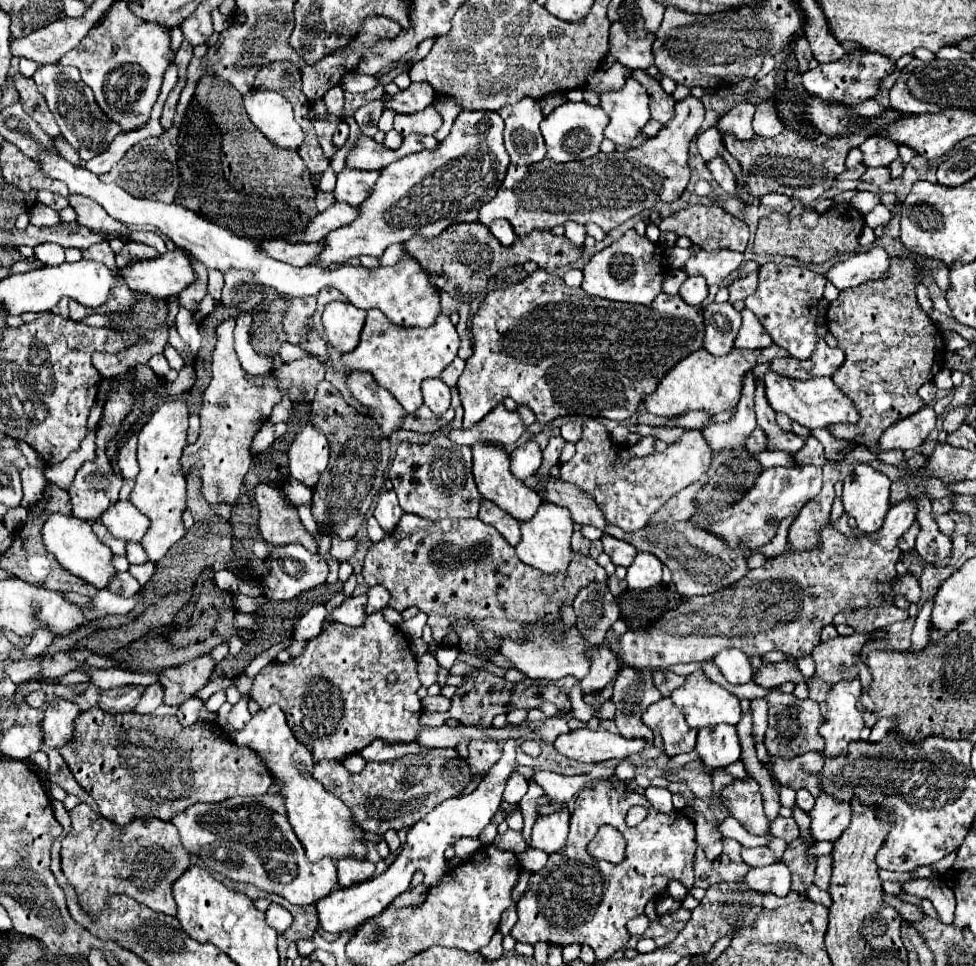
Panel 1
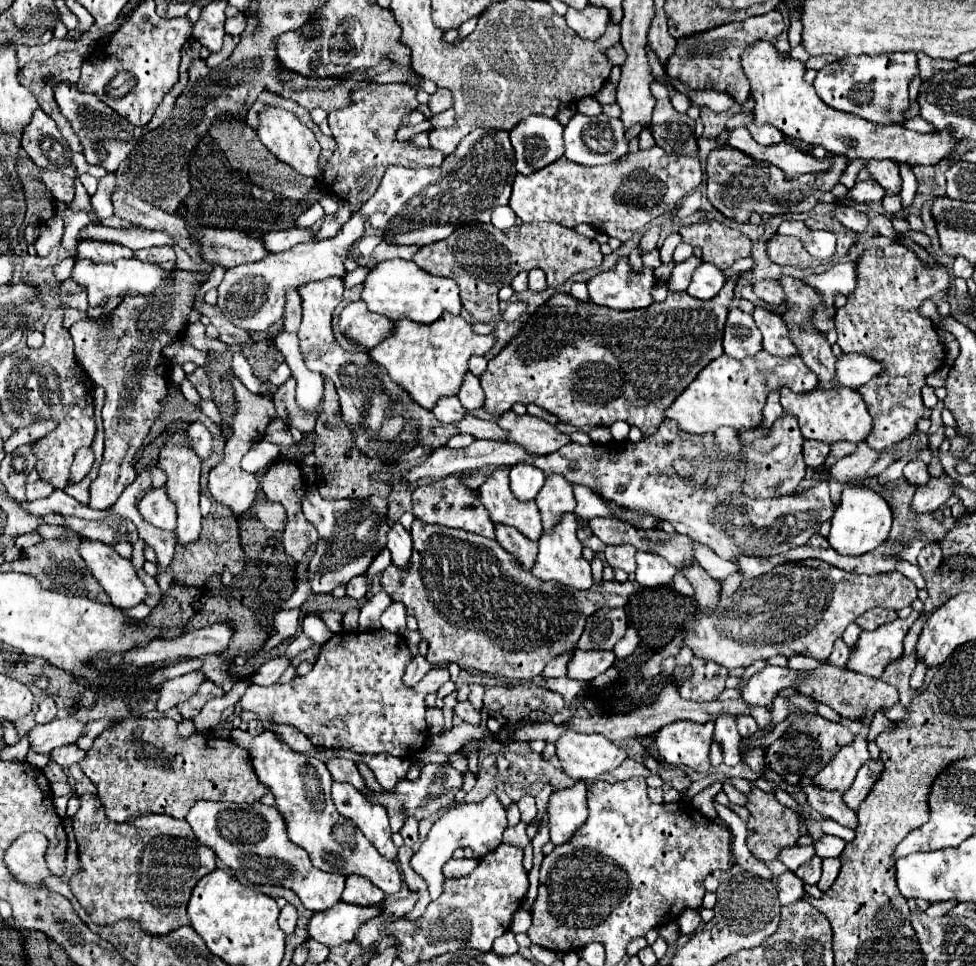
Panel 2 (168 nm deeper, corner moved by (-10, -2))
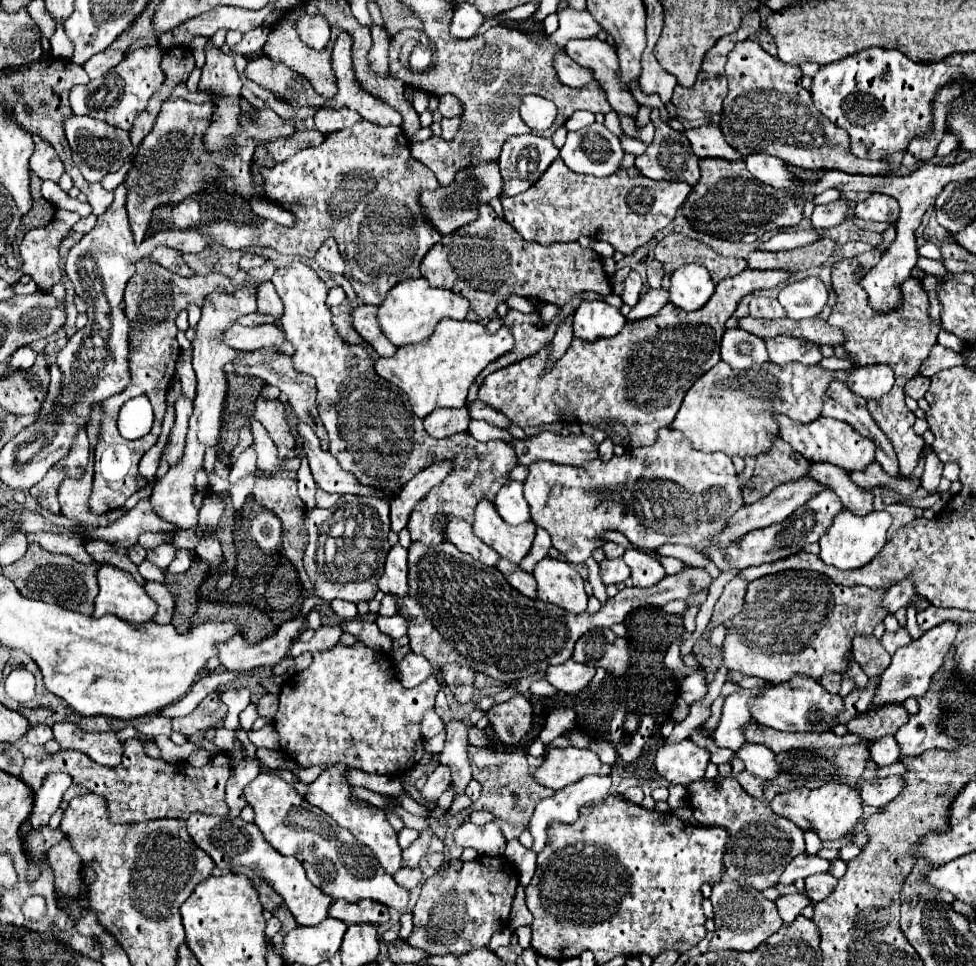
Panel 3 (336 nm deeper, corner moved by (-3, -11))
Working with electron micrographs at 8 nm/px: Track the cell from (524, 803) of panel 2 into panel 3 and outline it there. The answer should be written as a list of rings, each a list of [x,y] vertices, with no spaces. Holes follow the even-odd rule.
[[[512,839],[506,843],[506,857],[514,863],[520,883],[528,885],[536,869],[536,853],[532,849],[526,849],[518,839]]]

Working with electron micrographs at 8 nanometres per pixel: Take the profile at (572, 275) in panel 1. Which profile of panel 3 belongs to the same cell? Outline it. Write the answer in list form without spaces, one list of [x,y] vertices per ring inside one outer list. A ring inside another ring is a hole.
[[[572,311],[568,315],[564,315],[564,319],[558,325],[558,331],[556,331],[554,339],[552,339],[552,357],[548,361],[548,367],[552,367],[564,355],[564,351],[568,349],[568,345],[574,339],[574,335],[572,335],[572,315],[574,315]]]

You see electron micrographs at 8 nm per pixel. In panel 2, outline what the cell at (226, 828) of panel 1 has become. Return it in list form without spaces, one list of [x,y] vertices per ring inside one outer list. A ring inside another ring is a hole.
[[[197,802],[189,814],[187,814],[187,820],[195,832],[195,836],[205,844],[209,846],[217,858],[223,860],[223,864],[231,870],[241,870],[249,882],[253,882],[255,886],[283,886],[283,888],[289,888],[293,890],[303,906],[311,912],[323,912],[327,908],[331,908],[333,904],[337,904],[341,900],[341,892],[343,892],[343,886],[345,886],[345,878],[343,876],[335,876],[335,874],[329,874],[329,872],[319,872],[307,852],[295,844],[291,844],[287,840],[287,830],[285,830],[285,824],[283,824],[283,816],[279,816],[277,810],[273,810],[267,818],[267,824],[265,824],[265,808],[273,808],[273,806],[265,806],[261,802],[253,802],[253,804],[231,804],[231,802]]]

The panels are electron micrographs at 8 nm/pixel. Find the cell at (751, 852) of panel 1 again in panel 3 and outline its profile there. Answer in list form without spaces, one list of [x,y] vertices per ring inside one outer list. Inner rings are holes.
[[[800,853],[800,855],[794,857],[794,859],[788,863],[788,867],[784,869],[784,873],[782,873],[782,877],[780,877],[780,883],[790,885],[790,883],[794,883],[796,879],[806,879],[808,875],[828,871],[828,867],[830,867],[830,861],[820,859],[818,855]]]

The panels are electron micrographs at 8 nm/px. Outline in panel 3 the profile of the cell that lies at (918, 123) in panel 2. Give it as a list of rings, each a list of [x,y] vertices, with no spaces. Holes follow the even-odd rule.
[[[944,133],[942,141],[940,141],[938,149],[936,149],[936,157],[944,157],[944,155],[948,155],[948,153],[956,151],[956,149],[958,149],[958,139],[956,139],[956,137],[952,137],[950,133]]]

